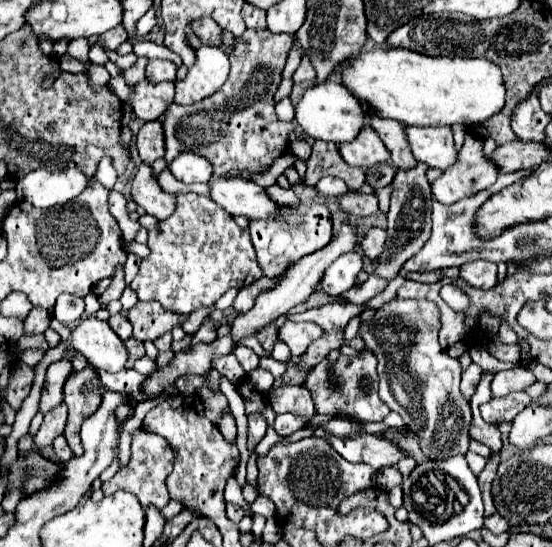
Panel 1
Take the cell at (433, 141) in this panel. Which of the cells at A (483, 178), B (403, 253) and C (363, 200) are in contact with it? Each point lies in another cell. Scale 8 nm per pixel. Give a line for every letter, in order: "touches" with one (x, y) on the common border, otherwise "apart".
A: touches (454, 163)
B: touches (423, 163)
C: apart

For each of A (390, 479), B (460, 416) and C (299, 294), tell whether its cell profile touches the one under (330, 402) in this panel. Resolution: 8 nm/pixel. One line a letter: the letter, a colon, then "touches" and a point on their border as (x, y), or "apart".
A: apart
B: touches (378, 379)
C: apart

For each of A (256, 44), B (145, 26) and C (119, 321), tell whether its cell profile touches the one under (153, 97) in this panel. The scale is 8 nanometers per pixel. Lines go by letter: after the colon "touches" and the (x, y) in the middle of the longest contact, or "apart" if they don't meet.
A: touches (166, 109)
B: apart
C: apart

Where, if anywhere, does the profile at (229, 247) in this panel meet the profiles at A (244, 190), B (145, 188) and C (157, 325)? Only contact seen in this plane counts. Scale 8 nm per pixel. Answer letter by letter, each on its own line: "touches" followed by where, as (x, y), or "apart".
A: touches (219, 206)
B: touches (173, 210)
C: touches (163, 307)

